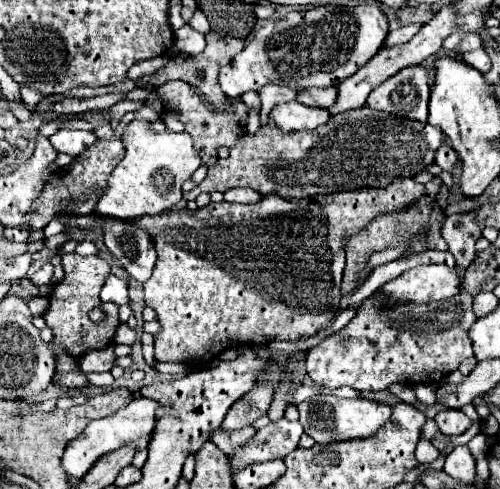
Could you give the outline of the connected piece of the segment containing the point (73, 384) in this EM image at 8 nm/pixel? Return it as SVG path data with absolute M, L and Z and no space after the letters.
M72 371L72 373L64 373L64 375L56 373L54 383L58 387L64 387L64 389L82 389L88 385L88 379L82 371Z

